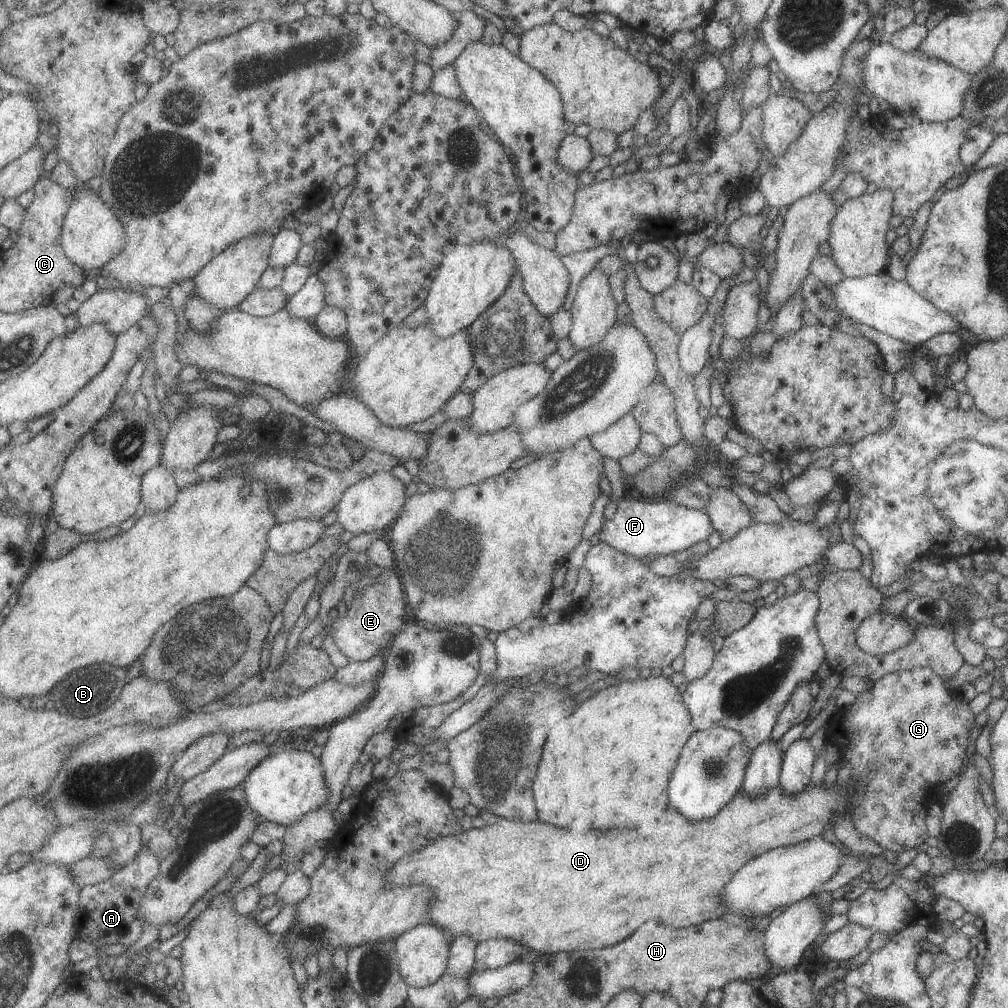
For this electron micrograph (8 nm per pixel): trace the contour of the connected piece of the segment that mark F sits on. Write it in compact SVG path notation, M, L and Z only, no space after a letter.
M622 499L608 511L595 538L632 558L657 558L671 553L681 557L688 553L690 546L707 540L714 531L710 516L702 509L690 509L666 500L640 502Z

